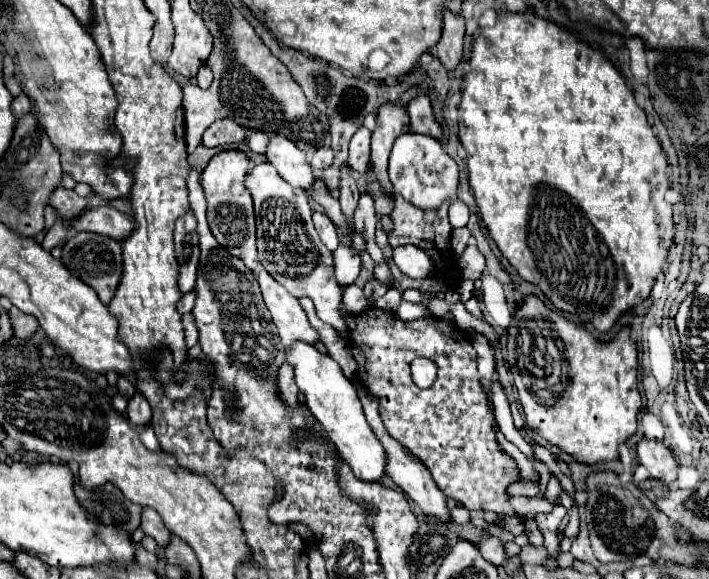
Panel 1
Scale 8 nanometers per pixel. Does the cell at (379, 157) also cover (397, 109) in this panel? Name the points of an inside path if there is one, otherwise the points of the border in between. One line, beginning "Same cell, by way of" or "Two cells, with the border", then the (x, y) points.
Same cell, by way of (389, 133)

